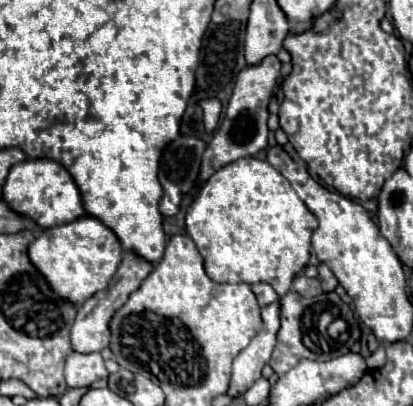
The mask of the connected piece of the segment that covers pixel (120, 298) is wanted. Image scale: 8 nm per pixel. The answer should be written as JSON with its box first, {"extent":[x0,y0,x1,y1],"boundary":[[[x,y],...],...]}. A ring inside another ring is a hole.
{"extent":[72,251,154,353],"boundary":[[[130,251],[122,253],[122,263],[120,263],[116,275],[112,277],[108,289],[98,291],[84,305],[78,307],[78,313],[76,313],[76,319],[74,319],[74,325],[72,325],[72,349],[74,351],[78,351],[78,353],[94,353],[94,351],[102,351],[104,347],[108,347],[108,343],[110,343],[108,323],[110,323],[112,315],[126,303],[130,293],[140,287],[140,283],[146,279],[146,275],[152,269],[154,269],[152,263],[136,257],[134,253],[130,253]]]}

